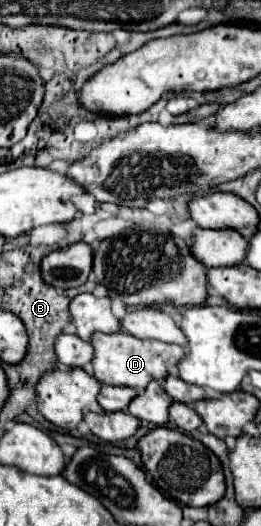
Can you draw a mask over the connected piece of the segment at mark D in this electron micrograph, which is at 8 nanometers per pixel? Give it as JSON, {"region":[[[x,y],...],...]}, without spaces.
{"region":[[[118,332],[118,334],[94,334],[92,338],[94,346],[94,358],[92,358],[92,370],[96,380],[102,384],[112,386],[130,386],[144,390],[148,382],[158,380],[162,382],[168,376],[168,368],[176,366],[184,358],[184,348],[176,344],[164,344],[154,340],[140,340],[130,334]]]}

